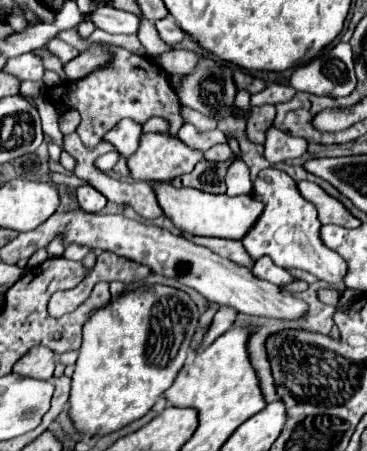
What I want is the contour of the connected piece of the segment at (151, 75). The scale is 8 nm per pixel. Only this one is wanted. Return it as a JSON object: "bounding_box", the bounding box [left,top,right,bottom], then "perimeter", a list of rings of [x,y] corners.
{"bounding_box":[50,46,184,148],"perimeter":[[[108,46],[108,48],[114,52],[114,58],[110,60],[110,64],[92,72],[84,80],[78,80],[76,92],[66,94],[66,100],[64,100],[64,90],[66,90],[64,86],[50,90],[50,100],[54,104],[76,108],[80,112],[82,120],[78,126],[78,136],[82,138],[84,146],[88,148],[96,146],[102,140],[102,136],[122,118],[130,118],[138,124],[144,124],[148,118],[158,116],[168,120],[170,124],[168,134],[176,136],[184,124],[184,118],[180,114],[180,100],[174,88],[170,86],[166,72],[158,68],[150,58],[130,54],[128,50],[116,48],[116,46]]]}

